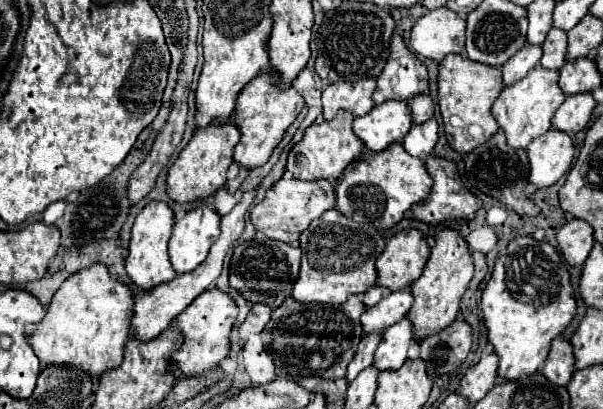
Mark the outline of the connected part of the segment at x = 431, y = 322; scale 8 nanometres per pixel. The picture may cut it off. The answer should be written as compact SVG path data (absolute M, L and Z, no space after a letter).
M450 228L442 230L434 240L432 254L426 262L422 276L410 284L414 304L408 310L408 320L412 320L412 328L416 328L416 340L424 340L430 334L444 330L448 324L456 320L458 304L468 288L468 282L472 280L472 274L474 274L472 256L464 238L456 230Z

